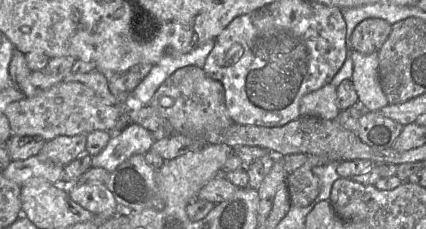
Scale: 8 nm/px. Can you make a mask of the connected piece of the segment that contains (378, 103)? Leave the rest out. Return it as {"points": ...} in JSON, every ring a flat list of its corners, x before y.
{"points":[[352,50,351,56,354,65,352,82,360,105,369,112,377,112,389,105,381,85,378,52,363,54]]}

